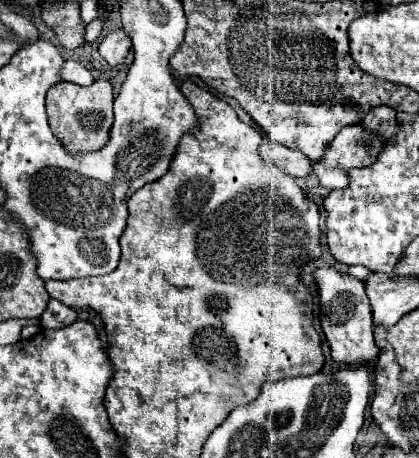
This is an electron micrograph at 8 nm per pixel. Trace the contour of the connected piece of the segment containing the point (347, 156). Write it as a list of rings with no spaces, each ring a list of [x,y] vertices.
[[[362,124],[344,126],[344,128],[336,134],[336,138],[328,144],[326,154],[324,154],[320,160],[316,160],[316,162],[312,164],[312,168],[314,168],[314,174],[316,174],[316,178],[318,178],[318,182],[320,182],[322,188],[328,188],[328,190],[344,188],[344,184],[348,182],[348,180],[346,180],[346,172],[348,172],[350,168],[360,168],[360,166],[370,166],[370,164],[374,164],[374,162],[378,160],[378,156],[380,156],[382,150],[384,150],[384,140],[382,140],[382,136],[378,136],[376,132],[364,128]]]

